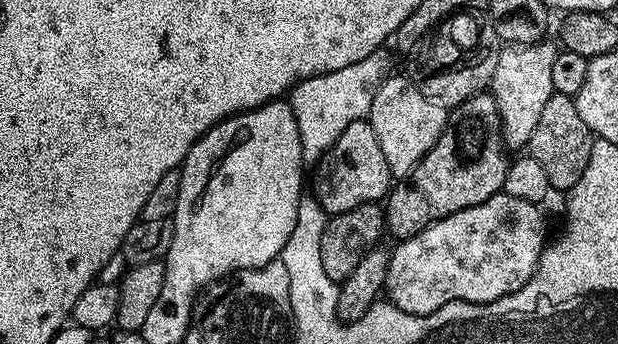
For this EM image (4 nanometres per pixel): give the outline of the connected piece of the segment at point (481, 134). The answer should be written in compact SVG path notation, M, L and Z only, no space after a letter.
M493 93L477 94L464 100L464 104L454 107L449 111L440 140L436 140L434 147L412 167L410 175L405 180L395 181L391 185L390 192L384 199L388 234L391 234L394 240L411 238L433 222L444 220L456 212L464 212L464 208L484 204L484 200L488 200L502 190L508 165L505 152L507 153L502 141L502 121L498 115L498 105Z

